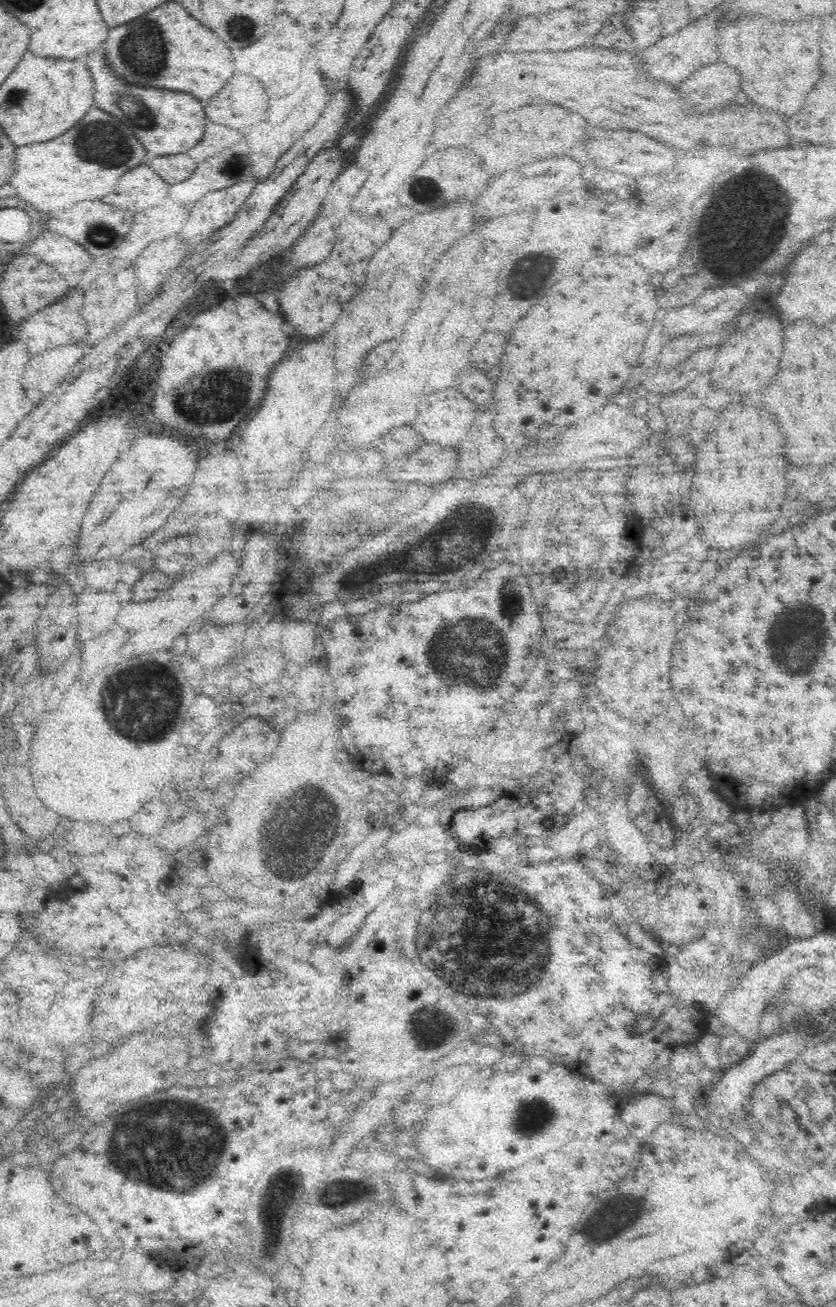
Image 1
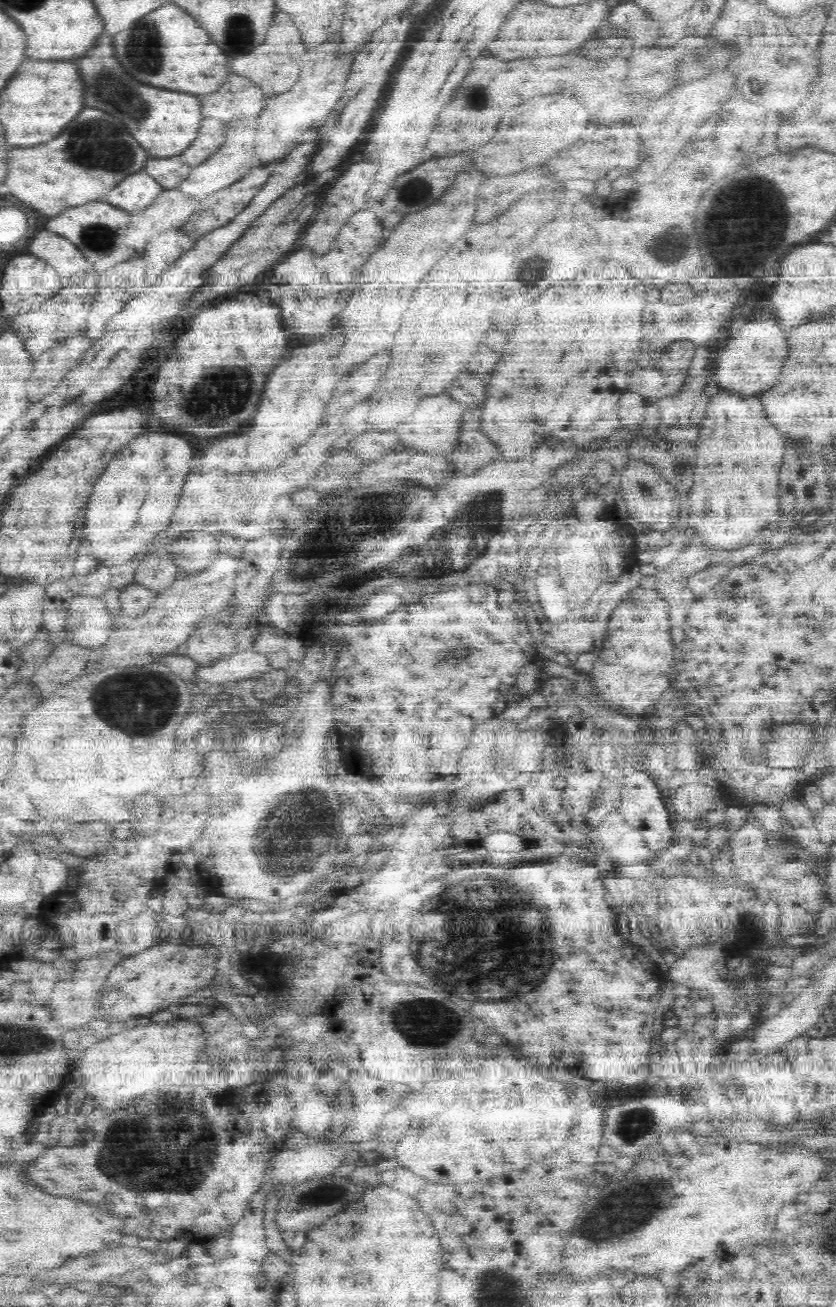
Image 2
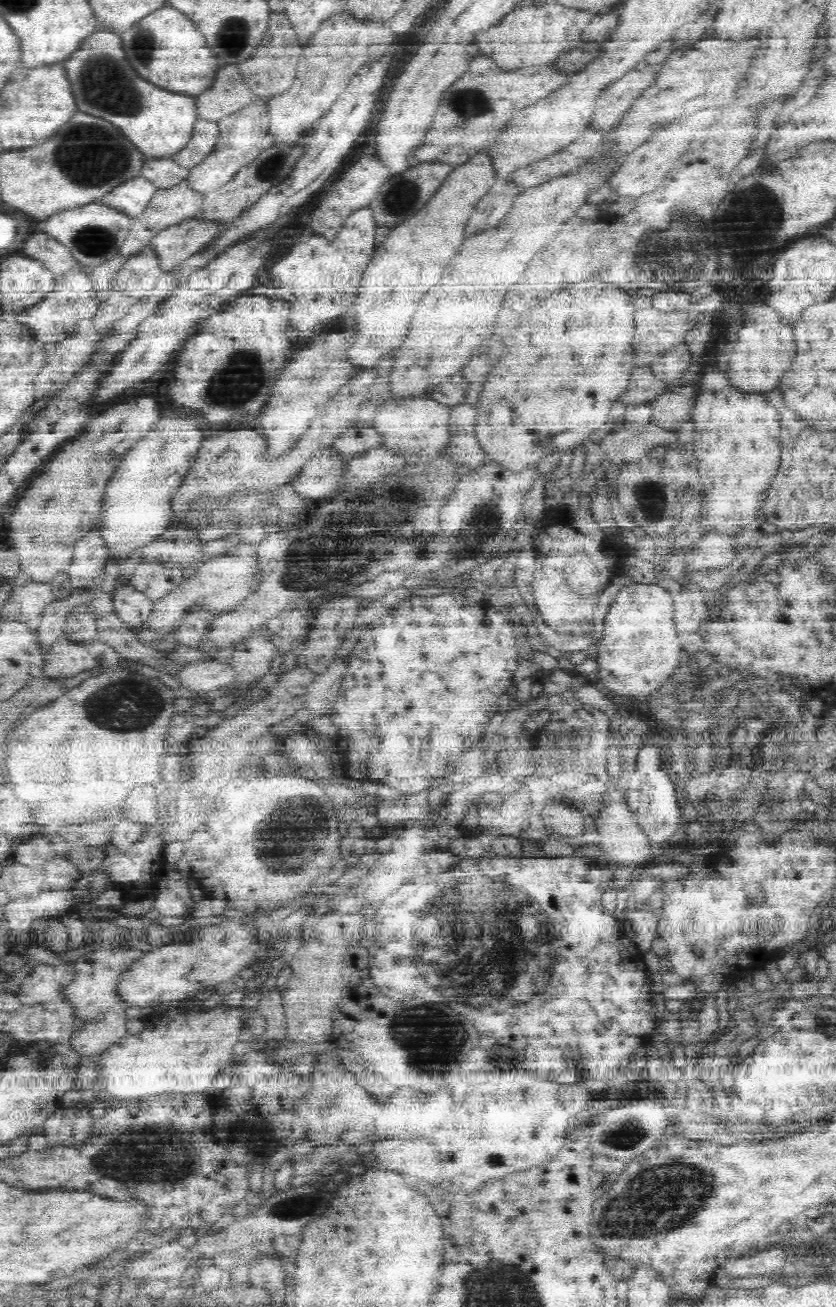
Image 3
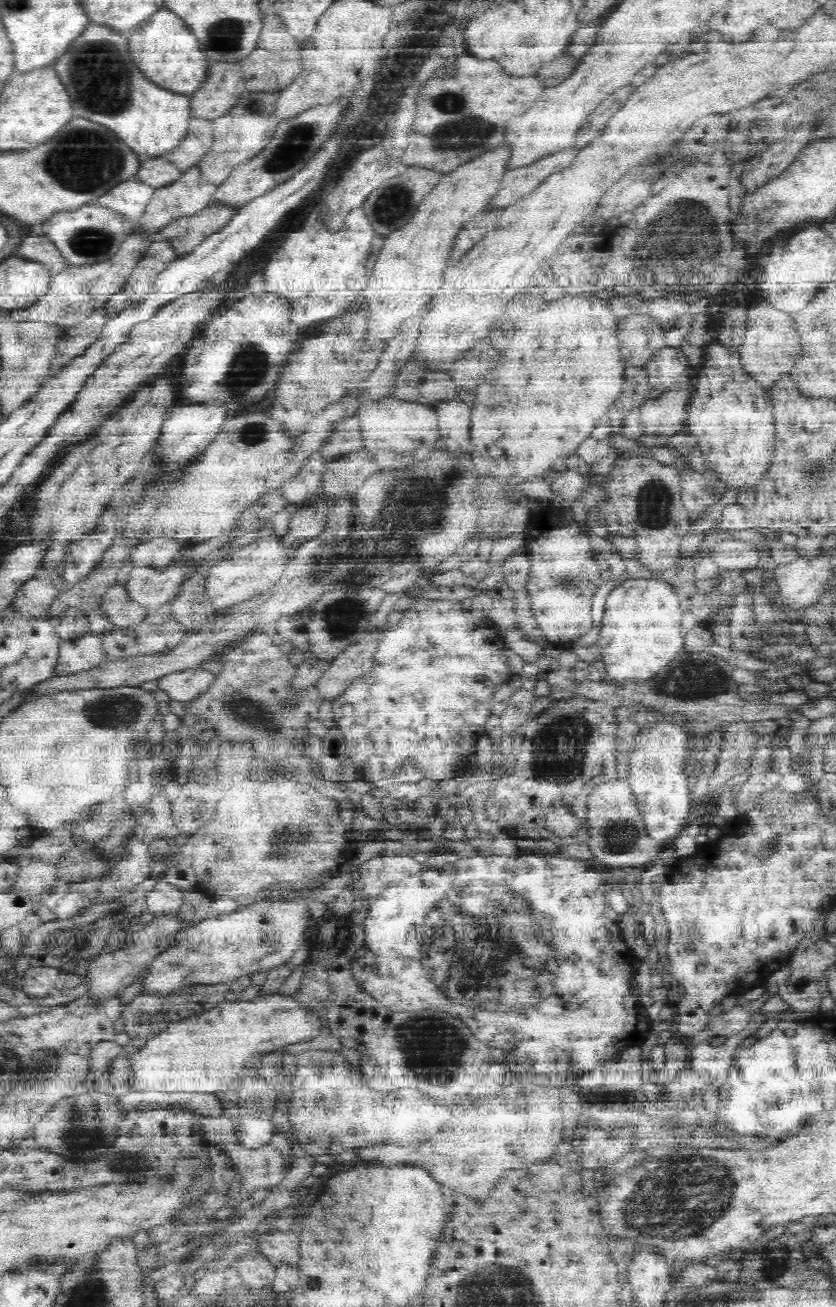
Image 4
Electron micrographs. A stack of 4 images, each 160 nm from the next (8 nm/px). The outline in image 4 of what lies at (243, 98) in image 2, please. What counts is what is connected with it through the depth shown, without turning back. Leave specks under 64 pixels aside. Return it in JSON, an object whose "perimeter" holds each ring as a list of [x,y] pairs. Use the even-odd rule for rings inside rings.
{"perimeter":[[[218,62],[208,70],[208,80],[200,92],[191,93],[191,115],[214,120],[233,110],[232,106],[246,95],[246,79],[243,68],[238,63]]]}

